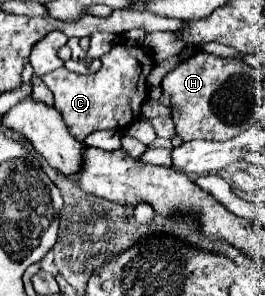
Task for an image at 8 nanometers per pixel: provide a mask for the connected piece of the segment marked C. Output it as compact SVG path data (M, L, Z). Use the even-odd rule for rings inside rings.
M123 42L115 44L107 54L101 56L101 70L95 74L77 74L69 72L65 66L57 68L43 76L43 82L55 96L53 108L63 116L67 130L75 140L83 142L91 132L97 130L121 130L133 122L145 120L149 122L157 136L171 138L173 136L173 120L171 116L143 118L141 104L145 102L149 88L147 76L153 68L151 56L145 52L143 46L127 46Z

